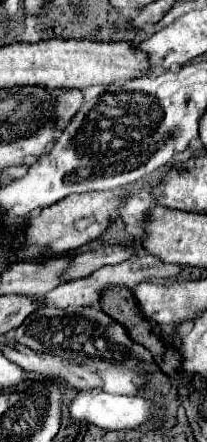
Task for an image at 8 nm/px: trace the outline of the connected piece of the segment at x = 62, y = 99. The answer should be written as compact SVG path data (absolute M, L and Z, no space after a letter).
M77 89L65 91L65 93L57 95L57 101L55 101L55 121L57 121L59 129L65 127L71 121L71 115L77 113L81 103L83 103L83 93L77 91Z

